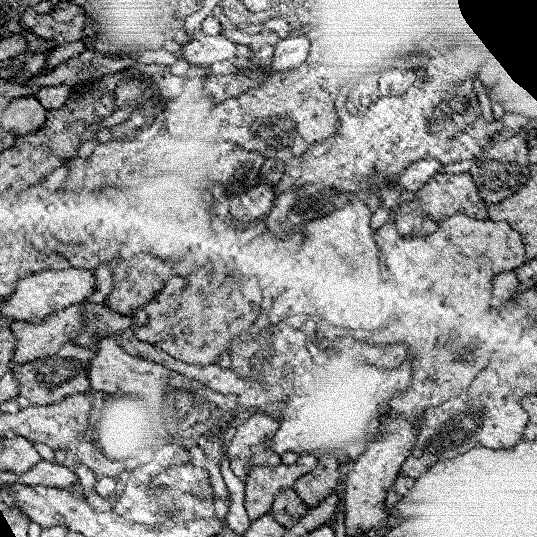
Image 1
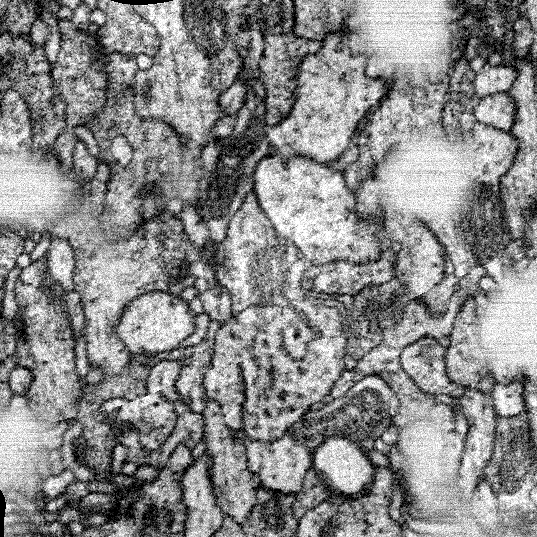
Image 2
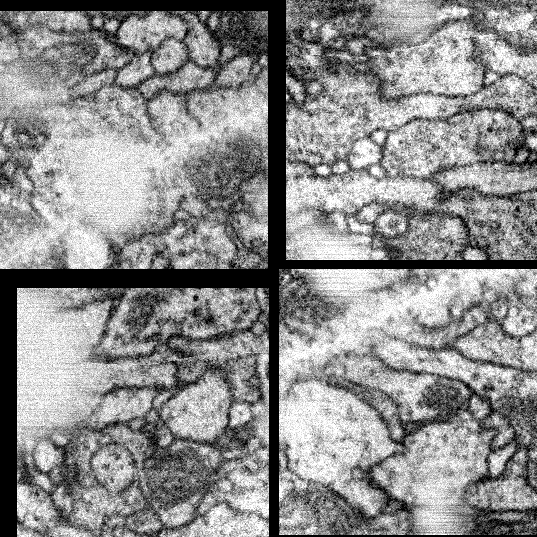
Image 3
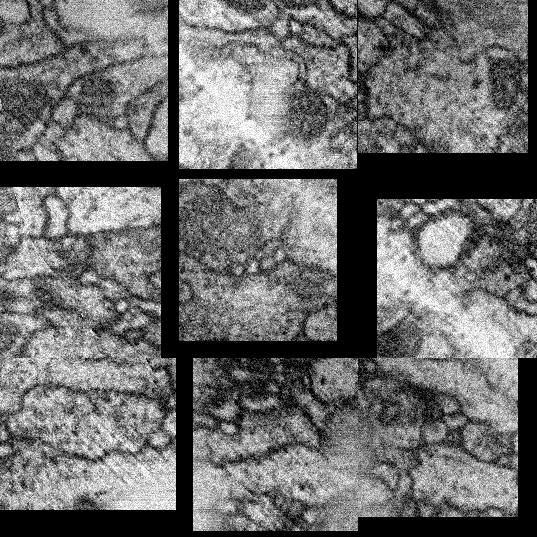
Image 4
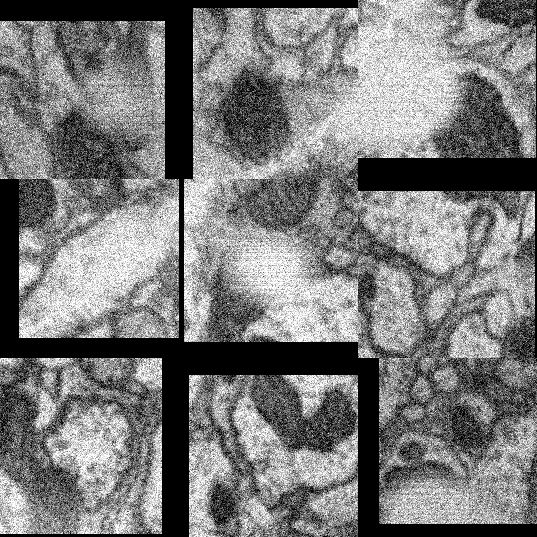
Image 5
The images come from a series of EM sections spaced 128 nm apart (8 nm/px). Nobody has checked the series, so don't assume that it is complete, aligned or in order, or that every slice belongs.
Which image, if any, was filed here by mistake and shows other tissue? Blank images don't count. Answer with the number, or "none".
5

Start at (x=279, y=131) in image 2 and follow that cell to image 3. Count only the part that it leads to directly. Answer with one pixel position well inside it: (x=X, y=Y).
(x=440, y=460)

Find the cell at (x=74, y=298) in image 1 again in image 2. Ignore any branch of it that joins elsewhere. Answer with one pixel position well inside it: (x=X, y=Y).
(x=204, y=517)

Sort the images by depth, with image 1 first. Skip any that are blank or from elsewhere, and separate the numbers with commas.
1, 2, 3, 4

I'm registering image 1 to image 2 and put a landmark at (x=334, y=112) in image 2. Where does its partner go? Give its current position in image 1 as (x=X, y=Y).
(x=436, y=267)

